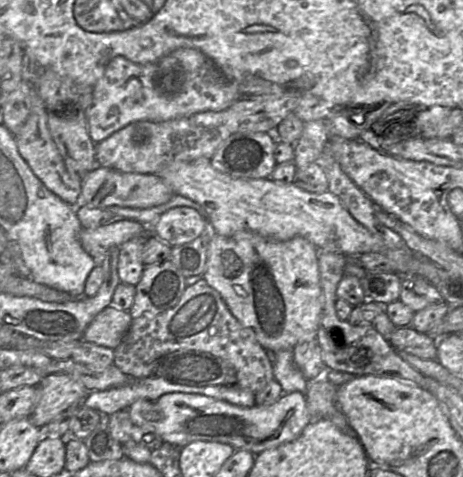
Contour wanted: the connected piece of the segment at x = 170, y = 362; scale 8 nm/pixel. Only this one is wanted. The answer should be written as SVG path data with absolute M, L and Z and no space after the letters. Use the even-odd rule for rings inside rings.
M179 350L161 356L155 363L154 376L189 386L234 385L235 369L224 360L200 351Z

